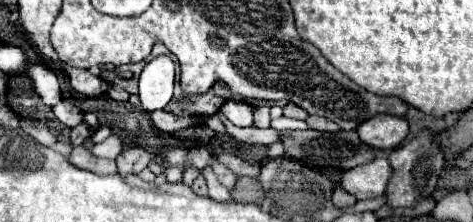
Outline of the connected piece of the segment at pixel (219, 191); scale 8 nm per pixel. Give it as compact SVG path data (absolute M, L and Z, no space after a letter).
M205 167L201 173L203 173L205 181L207 181L209 197L211 197L213 201L219 201L219 203L227 203L227 201L231 201L231 193L229 193L229 189L225 189L225 187L215 179L215 173L211 171L211 167Z

